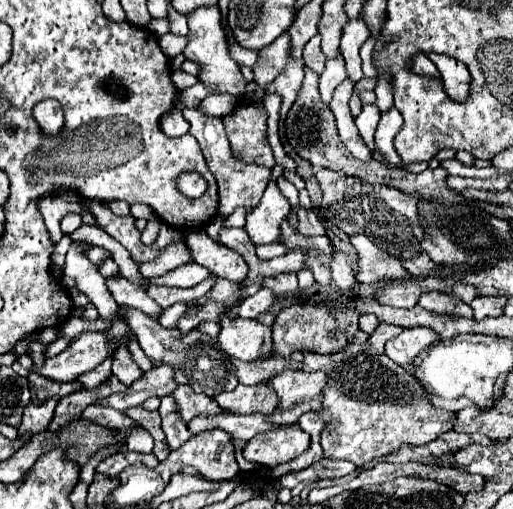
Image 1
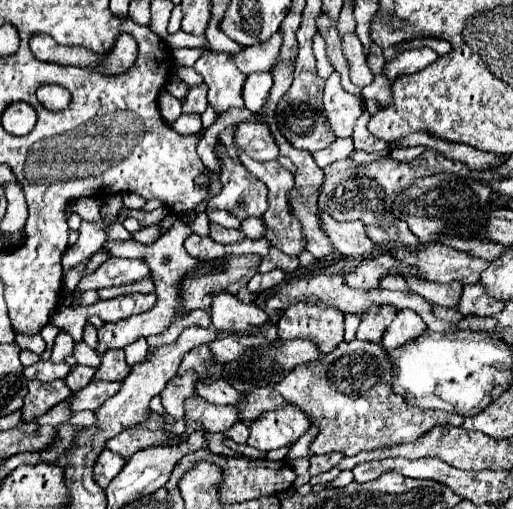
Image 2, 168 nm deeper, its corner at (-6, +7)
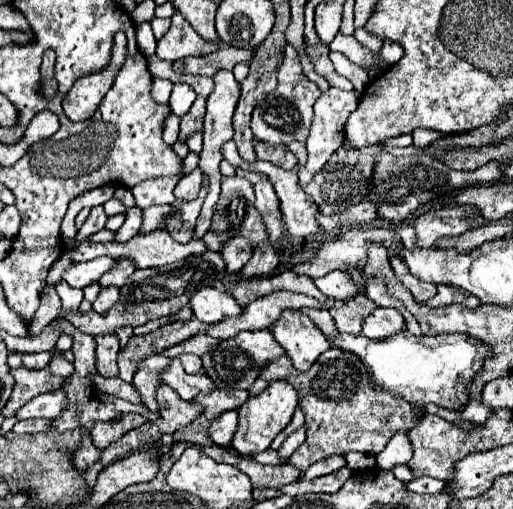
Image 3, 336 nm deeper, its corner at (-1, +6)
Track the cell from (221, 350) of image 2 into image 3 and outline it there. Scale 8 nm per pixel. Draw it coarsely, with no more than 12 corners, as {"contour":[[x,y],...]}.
{"contour":[[207,334],[193,338],[163,350],[167,358],[179,354],[197,354],[211,350],[217,340]]}

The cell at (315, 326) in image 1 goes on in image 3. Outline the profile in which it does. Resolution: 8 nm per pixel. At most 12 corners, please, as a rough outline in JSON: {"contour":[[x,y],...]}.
{"contour":[[283,312],[273,338],[297,372],[331,348],[301,312]]}

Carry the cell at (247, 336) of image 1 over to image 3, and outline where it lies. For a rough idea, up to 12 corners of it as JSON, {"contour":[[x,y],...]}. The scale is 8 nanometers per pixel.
{"contour":[[195,290],[189,306],[205,324],[243,310],[225,290]]}

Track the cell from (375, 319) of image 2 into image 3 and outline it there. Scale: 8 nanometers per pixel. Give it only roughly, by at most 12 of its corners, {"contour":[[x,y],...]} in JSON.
{"contour":[[355,296],[331,308],[335,328],[359,334],[361,322],[377,306]]}

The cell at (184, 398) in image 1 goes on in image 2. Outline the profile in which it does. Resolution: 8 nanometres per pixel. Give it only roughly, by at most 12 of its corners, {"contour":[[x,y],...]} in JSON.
{"contour":[[196,373],[174,377],[160,393],[164,409],[184,419],[184,401],[196,395]]}

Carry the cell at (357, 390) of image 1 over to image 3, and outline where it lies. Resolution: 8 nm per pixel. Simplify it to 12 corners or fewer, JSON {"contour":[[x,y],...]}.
{"contour":[[329,348],[309,372],[283,354],[249,394],[287,380],[305,410],[301,474],[331,454],[379,454],[413,406]]}

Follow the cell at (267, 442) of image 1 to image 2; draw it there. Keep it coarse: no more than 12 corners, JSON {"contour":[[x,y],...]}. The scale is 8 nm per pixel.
{"contour":[[288,403],[252,421],[248,445],[264,453],[296,443],[310,419]]}

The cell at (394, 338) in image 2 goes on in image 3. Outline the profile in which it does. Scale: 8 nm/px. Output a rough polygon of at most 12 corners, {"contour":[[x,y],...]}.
{"contour":[[375,308],[363,320],[363,336],[387,338],[403,330],[395,308]]}

